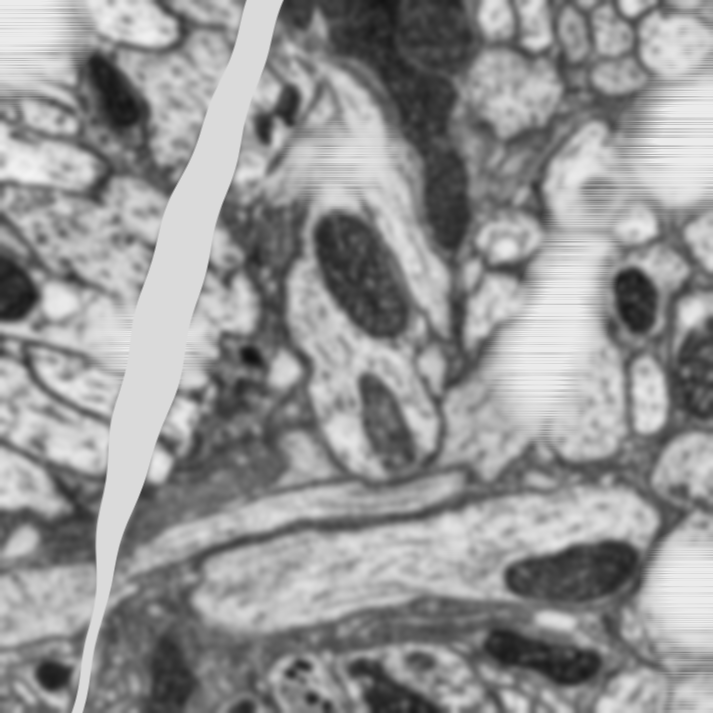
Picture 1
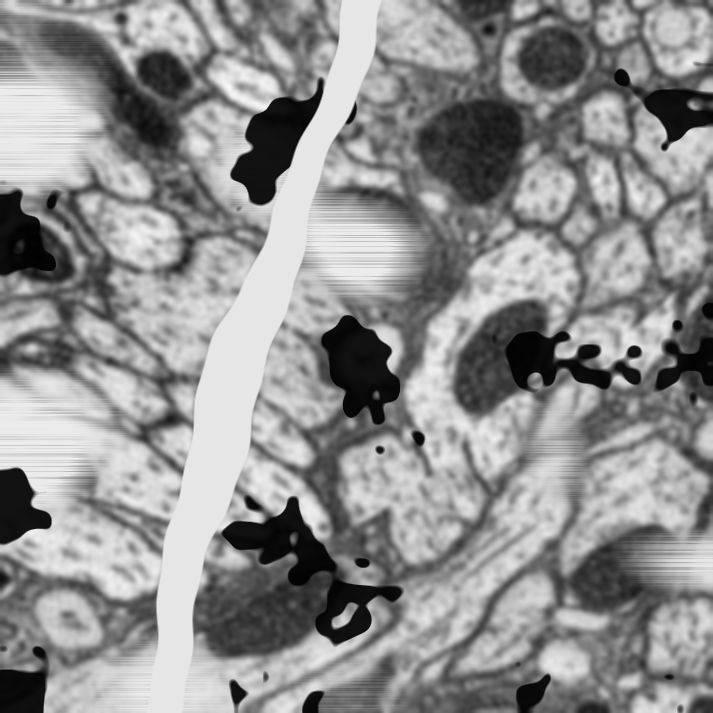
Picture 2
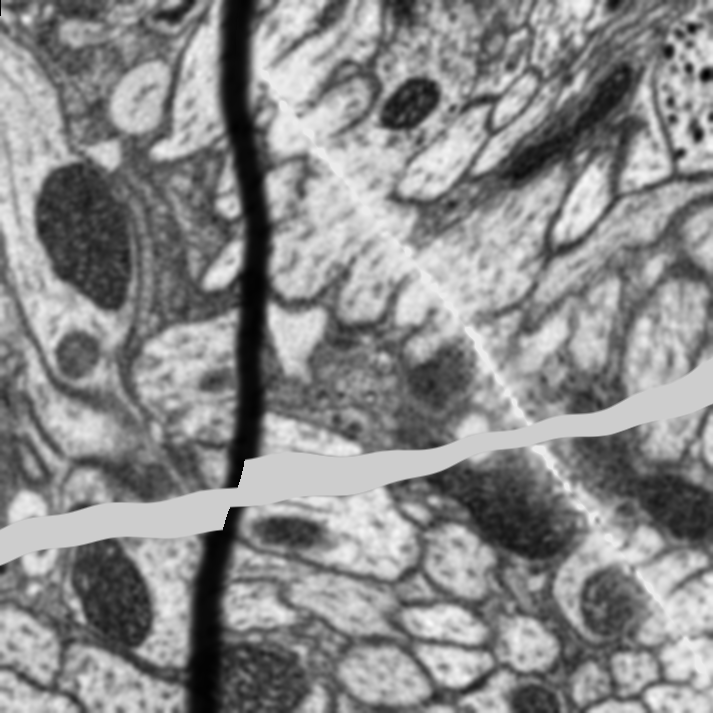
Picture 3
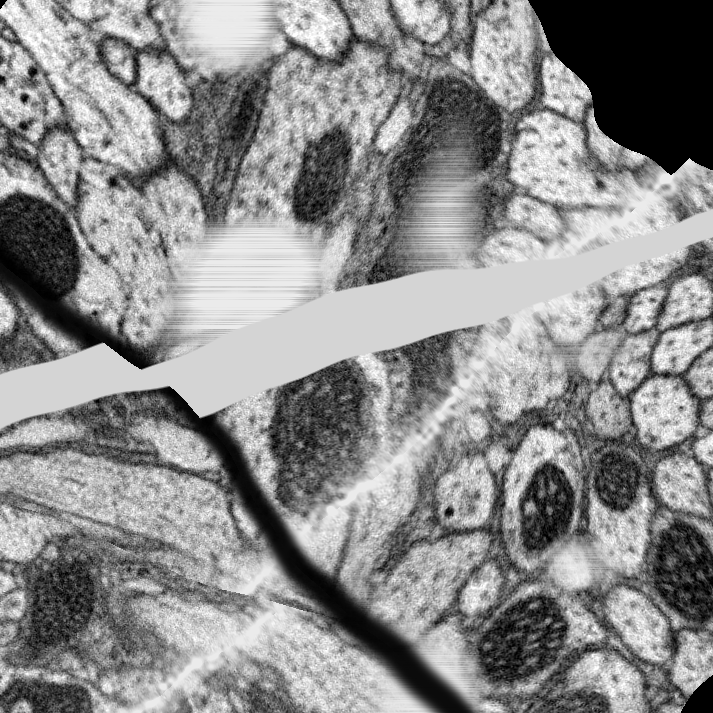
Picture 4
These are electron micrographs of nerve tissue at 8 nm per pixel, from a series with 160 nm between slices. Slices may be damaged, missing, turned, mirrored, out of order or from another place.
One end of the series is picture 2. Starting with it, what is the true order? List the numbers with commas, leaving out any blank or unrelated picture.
2, 3, 1, 4

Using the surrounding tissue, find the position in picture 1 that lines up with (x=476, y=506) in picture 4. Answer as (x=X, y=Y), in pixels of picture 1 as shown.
(x=513, y=259)

